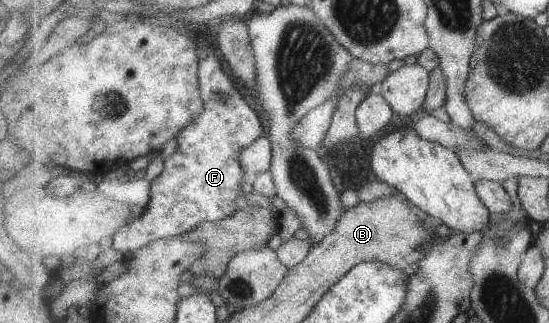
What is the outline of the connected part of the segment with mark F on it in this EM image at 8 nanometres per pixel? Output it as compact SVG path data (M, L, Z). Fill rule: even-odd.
M210 38L198 42L199 86L203 108L192 123L189 123L177 136L179 148L174 155L165 159L164 169L150 185L151 202L138 220L127 223L113 237L112 248L123 253L124 259L139 252L143 247L162 238L183 236L195 229L202 222L216 223L234 215L243 205L241 202L241 185L250 178L242 165L243 151L247 150L257 139L265 135L265 127L257 111L247 103L241 89L233 81L234 75L223 69L219 59L218 48Z

